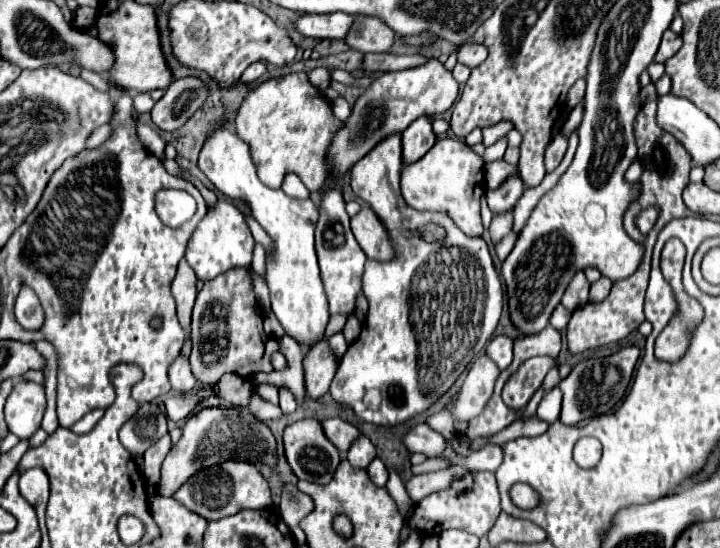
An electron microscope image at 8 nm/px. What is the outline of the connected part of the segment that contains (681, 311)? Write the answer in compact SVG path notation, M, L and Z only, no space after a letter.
M678 292L676 302L678 302L678 312L672 316L668 326L658 336L654 348L656 358L664 362L678 362L684 358L692 340L692 332L702 322L704 316L702 306L694 298Z

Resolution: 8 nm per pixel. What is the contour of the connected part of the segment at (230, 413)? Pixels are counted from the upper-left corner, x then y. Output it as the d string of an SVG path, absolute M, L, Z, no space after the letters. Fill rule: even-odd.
M204 406L186 420L180 442L172 446L170 456L166 456L162 464L162 478L158 482L160 494L170 496L192 474L202 468L220 464L222 460L246 460L256 466L276 468L276 438L272 430L264 422L260 422L250 410L234 406Z

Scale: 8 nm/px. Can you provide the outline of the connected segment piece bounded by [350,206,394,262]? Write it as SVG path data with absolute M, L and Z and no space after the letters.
M364 206L354 218L350 218L350 226L352 226L354 238L358 240L360 248L368 258L384 262L394 256L394 250L390 246L388 234L384 232L384 226L368 206Z

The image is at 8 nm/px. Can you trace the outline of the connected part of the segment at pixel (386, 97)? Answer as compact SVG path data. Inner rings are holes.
M428 58L416 68L380 74L374 84L356 100L352 116L344 122L342 130L338 130L336 138L332 140L332 148L328 152L328 156L332 158L332 170L344 174L384 136L402 132L406 126L410 126L416 118L424 114L436 116L446 112L456 102L456 98L458 82L454 80L452 72L446 70L446 66L436 58Z

